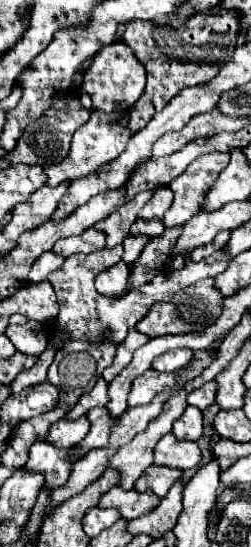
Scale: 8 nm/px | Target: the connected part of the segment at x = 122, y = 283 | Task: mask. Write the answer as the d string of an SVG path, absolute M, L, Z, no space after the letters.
M122 261L122 263L102 271L96 277L96 291L106 297L122 297L128 289L128 277L130 277L130 269Z

